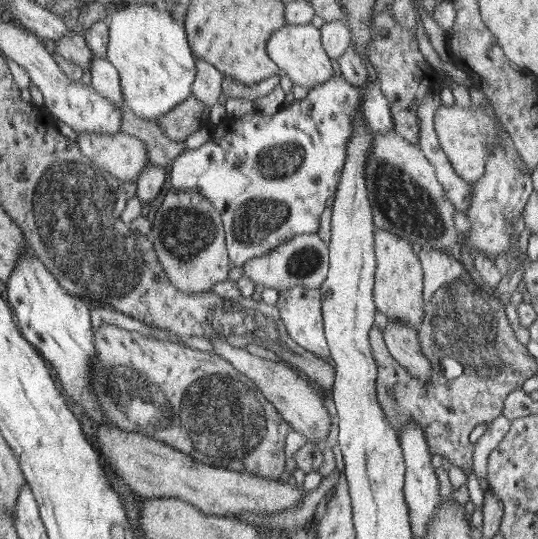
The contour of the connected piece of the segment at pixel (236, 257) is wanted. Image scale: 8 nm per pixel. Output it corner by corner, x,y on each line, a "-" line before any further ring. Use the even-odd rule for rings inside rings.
335,74
323,85
309,89
304,98
295,99
291,104
285,104
273,115
263,115
259,111
252,111
237,119
225,118
223,122
211,127
210,139
205,144
195,150
187,149
187,152
182,152
175,158
169,170
169,186
171,186
171,190
192,190
199,195
203,195
210,201
212,206
218,209
223,221
223,228
226,229
226,247
228,251
230,249
231,262
235,266
242,266
249,259
266,255
281,243
293,239
295,235
315,233
317,222
320,222
319,214
325,210
327,198
333,196
335,189
338,188
339,176
342,175
342,168
346,162
346,144
354,131
351,121
355,116
355,109
358,108
360,98
361,91
358,86
348,84
339,74

